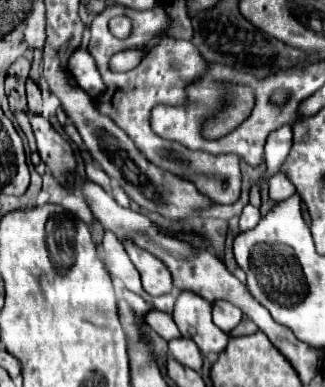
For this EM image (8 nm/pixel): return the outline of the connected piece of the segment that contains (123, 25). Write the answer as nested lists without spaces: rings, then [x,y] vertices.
[[[114,17],[112,21],[110,21],[110,31],[116,35],[116,37],[128,37],[130,35],[130,21],[126,19],[126,17]]]

